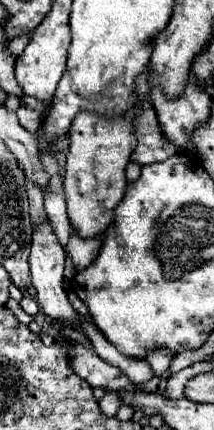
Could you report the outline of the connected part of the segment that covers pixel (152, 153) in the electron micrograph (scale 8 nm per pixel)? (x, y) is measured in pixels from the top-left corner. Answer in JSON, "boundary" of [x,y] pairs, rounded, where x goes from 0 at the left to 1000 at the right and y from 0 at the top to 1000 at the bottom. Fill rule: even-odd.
{"boundary":[[[687,233],[659,242],[631,307],[640,307],[640,344],[612,358],[621,377],[724,381],[724,377],[780,372],[790,363],[836,353],[836,344],[808,330],[762,321],[771,312],[752,302],[734,265],[724,265],[706,237],[687,237]]]}

